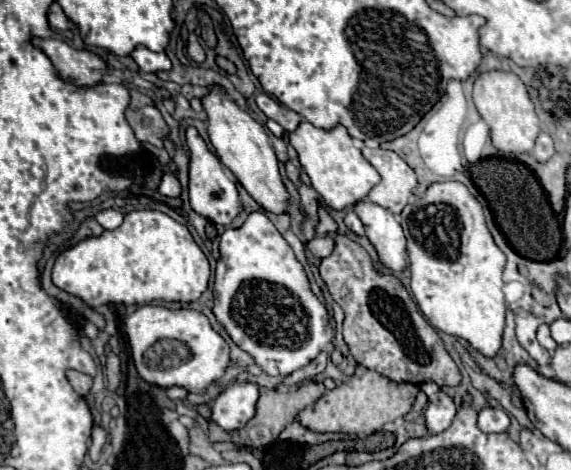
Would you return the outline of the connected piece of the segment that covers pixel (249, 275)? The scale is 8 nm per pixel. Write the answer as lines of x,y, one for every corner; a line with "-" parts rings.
251,213
239,229
227,229
221,235
219,253
213,313
267,375
275,377
275,369
279,375
289,375
311,363
331,343
333,327
325,305
311,293
303,265
263,213

